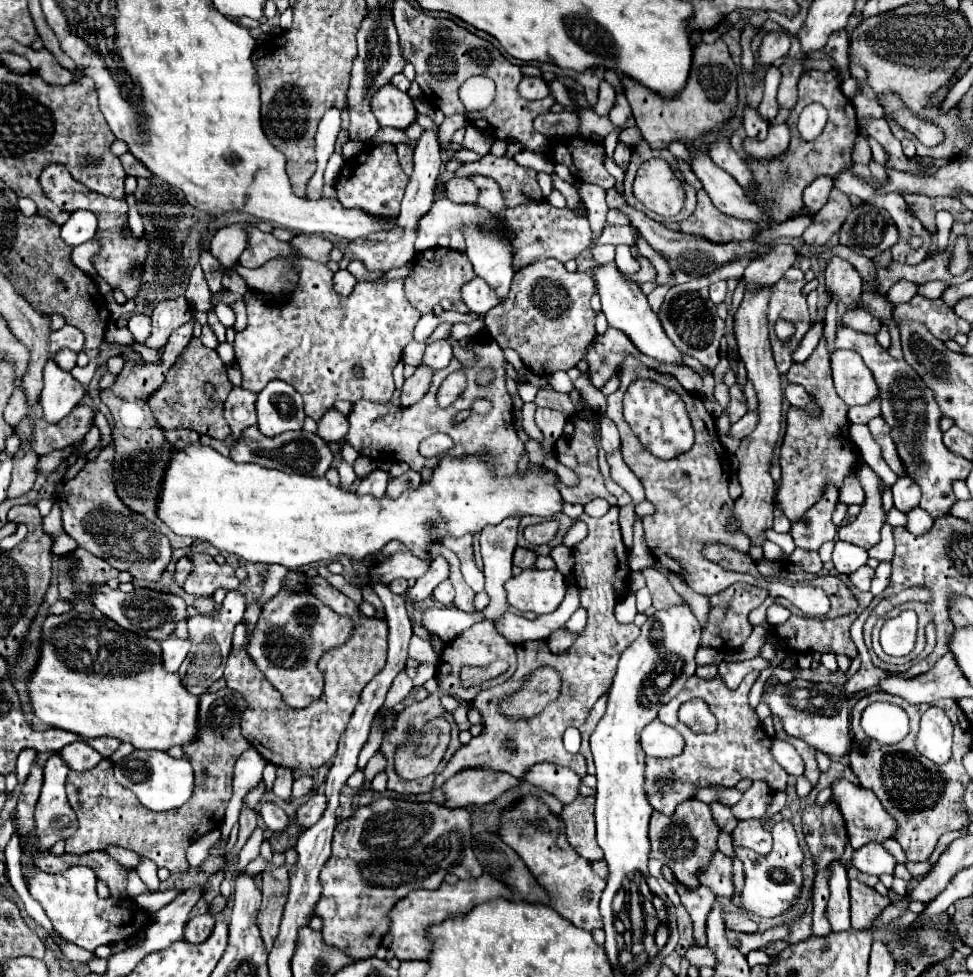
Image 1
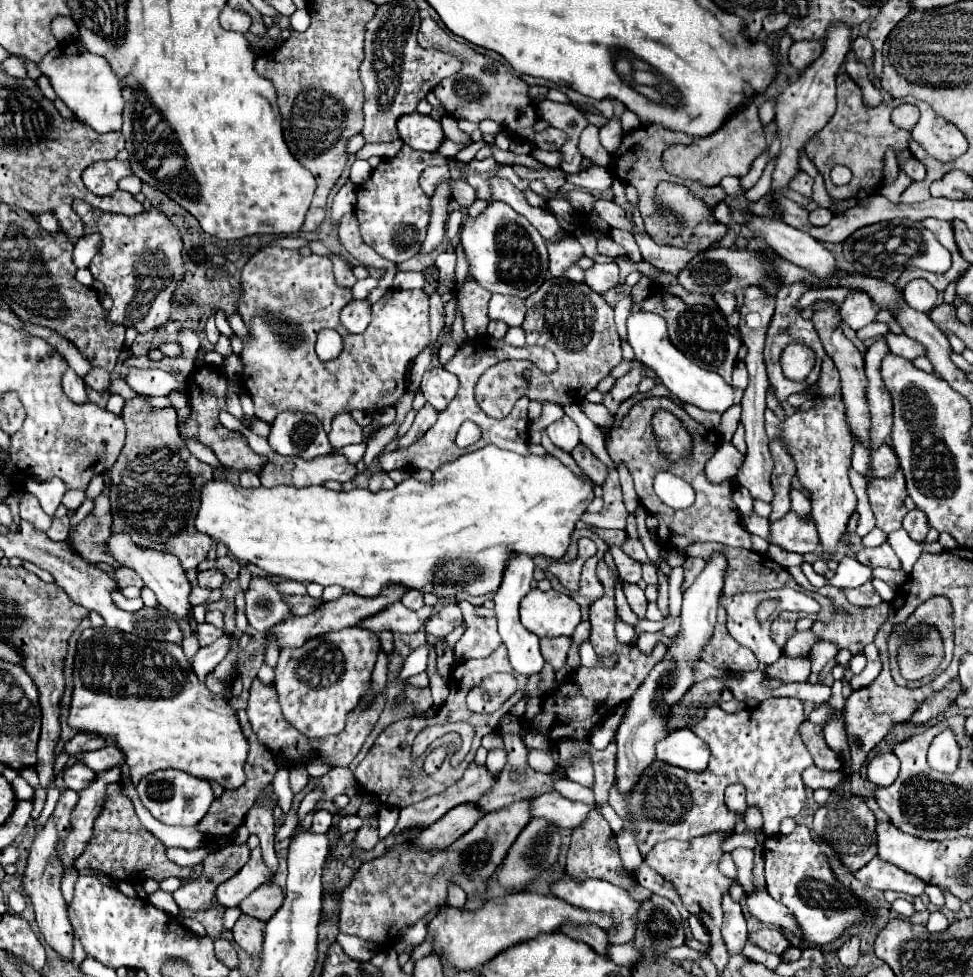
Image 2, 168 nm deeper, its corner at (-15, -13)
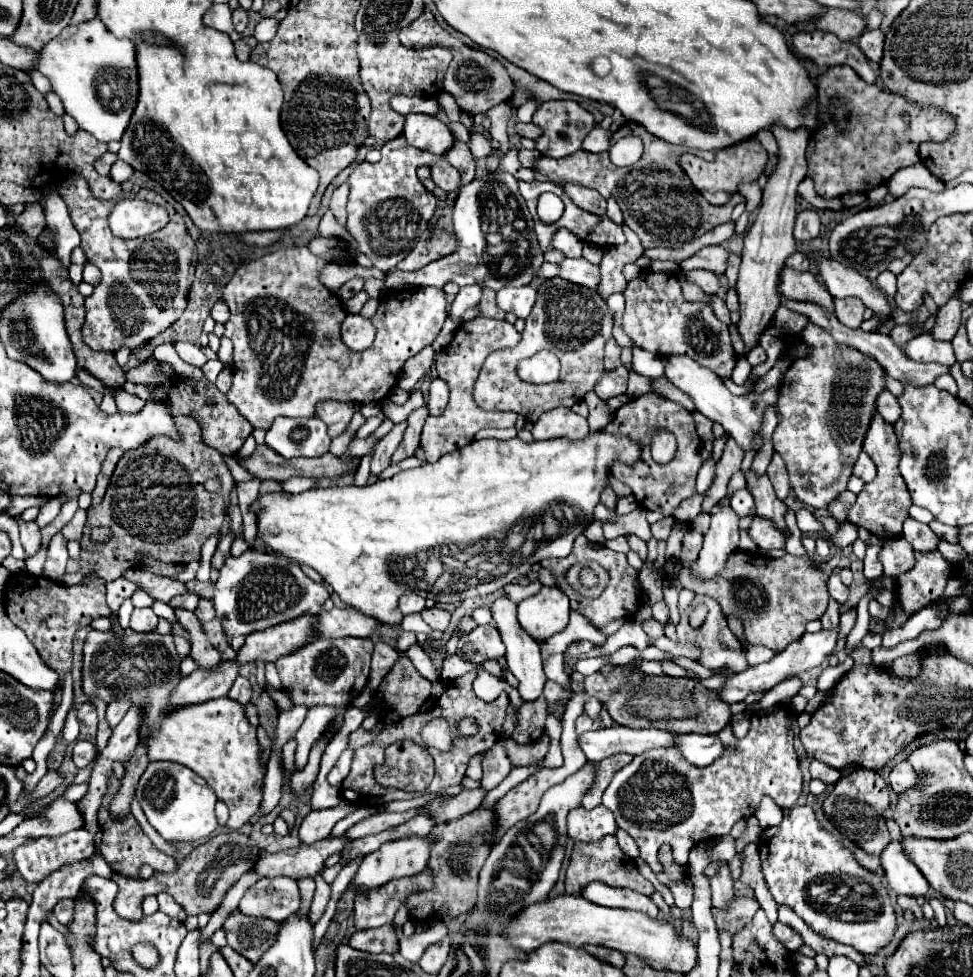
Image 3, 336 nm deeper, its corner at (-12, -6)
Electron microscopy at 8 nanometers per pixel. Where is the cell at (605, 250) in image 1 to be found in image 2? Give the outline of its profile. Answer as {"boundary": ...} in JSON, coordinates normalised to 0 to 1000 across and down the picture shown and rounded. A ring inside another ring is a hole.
{"boundary":[[[613,269],[602,277],[600,290],[606,292],[613,300],[623,300],[637,290],[637,273],[633,269]]]}

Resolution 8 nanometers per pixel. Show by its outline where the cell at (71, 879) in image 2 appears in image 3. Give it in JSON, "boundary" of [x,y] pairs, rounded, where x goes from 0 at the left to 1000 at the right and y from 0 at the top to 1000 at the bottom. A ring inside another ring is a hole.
{"boundary":[[[75,921],[61,923],[61,925],[54,929],[54,936],[57,936],[57,940],[59,940],[63,946],[71,946],[71,942],[75,942]]]}

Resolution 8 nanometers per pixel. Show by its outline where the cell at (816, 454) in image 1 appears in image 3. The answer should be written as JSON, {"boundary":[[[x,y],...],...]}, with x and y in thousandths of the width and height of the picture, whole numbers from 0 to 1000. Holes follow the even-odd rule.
{"boundary":[[[774,530],[770,538],[770,549],[782,563],[794,563],[794,561],[807,561],[807,551],[790,538],[790,534],[782,534],[782,530]]]}

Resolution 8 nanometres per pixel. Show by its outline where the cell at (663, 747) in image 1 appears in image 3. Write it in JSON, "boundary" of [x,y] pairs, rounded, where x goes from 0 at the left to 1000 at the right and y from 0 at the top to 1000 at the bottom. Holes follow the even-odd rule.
{"boundary":[[[700,751],[696,753],[696,762],[700,772],[714,784],[731,784],[745,770],[745,764],[737,753]]]}

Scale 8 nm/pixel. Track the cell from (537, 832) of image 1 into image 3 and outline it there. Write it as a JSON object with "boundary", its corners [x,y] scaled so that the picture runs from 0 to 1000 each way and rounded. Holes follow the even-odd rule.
{"boundary":[[[609,903],[605,907],[601,907],[601,911],[597,913],[599,919],[605,919],[605,923],[616,925],[616,927],[624,927],[624,929],[642,929],[642,931],[659,931],[663,936],[667,936],[669,940],[675,940],[677,929],[669,923],[667,917],[655,915],[651,911],[642,911],[642,909],[628,909],[628,907],[618,907],[616,903]]]}

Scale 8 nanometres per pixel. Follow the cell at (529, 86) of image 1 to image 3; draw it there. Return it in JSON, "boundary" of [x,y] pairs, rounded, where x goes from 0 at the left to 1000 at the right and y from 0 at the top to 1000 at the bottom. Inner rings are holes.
{"boundary":[[[566,102],[566,104],[558,104],[552,111],[552,115],[548,117],[548,127],[558,131],[558,137],[550,143],[550,154],[554,154],[558,160],[579,162],[597,151],[597,145],[612,129],[612,123],[601,111],[597,111],[589,102]]]}

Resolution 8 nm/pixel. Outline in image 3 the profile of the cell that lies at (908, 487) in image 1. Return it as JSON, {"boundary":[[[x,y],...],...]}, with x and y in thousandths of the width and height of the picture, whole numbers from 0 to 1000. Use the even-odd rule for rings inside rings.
{"boundary":[[[938,530],[930,532],[928,551],[934,553],[934,557],[942,565],[959,565],[959,563],[963,563],[963,557],[967,555],[953,536],[947,536],[947,534],[938,532]]]}

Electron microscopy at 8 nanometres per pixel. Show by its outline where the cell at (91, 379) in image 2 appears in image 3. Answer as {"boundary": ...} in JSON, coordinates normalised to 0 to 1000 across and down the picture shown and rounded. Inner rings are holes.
{"boundary":[[[118,399],[116,401],[116,407],[120,411],[120,418],[122,422],[133,422],[133,424],[139,424],[139,422],[145,422],[145,418],[149,416],[149,409],[137,405],[137,403],[131,403],[128,399]]]}

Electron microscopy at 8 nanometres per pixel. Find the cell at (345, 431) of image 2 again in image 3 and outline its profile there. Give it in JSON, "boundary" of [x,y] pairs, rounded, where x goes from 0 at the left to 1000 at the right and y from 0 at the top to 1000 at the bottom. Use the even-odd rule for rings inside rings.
{"boundary":[[[334,409],[334,411],[326,411],[326,418],[324,418],[324,426],[328,426],[334,434],[336,434],[336,442],[340,448],[348,446],[361,426],[369,420],[371,416],[369,414],[363,414],[363,411],[344,411],[344,409]]]}

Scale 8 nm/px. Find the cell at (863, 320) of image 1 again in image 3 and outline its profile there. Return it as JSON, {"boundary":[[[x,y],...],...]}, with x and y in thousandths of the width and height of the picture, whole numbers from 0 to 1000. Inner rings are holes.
{"boundary":[[[947,342],[932,350],[930,362],[942,371],[963,371],[969,375],[982,373],[982,362],[977,350],[963,350],[957,346],[957,342]]]}

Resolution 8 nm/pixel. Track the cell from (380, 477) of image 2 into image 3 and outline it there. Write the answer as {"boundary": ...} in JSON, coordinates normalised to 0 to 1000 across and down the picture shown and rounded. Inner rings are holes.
{"boundary":[[[418,432],[406,434],[404,440],[387,454],[387,459],[383,463],[383,471],[381,471],[381,485],[390,485],[390,483],[394,483],[402,475],[402,467],[408,461],[410,452],[414,450],[416,438],[418,438]]]}

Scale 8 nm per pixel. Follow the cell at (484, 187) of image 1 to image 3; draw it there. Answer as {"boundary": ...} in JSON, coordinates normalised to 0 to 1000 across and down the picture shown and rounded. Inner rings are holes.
{"boundary":[[[468,145],[468,149],[466,149],[457,160],[459,160],[459,164],[472,174],[476,188],[480,188],[482,184],[488,182],[488,164],[486,164],[486,160],[484,160],[480,147]]]}

